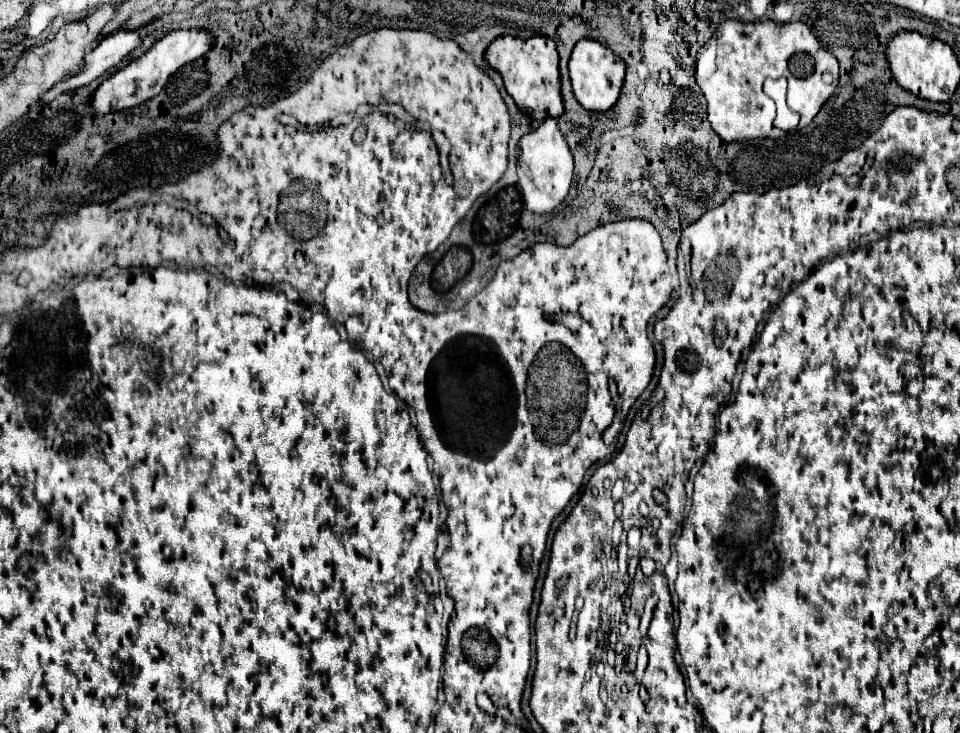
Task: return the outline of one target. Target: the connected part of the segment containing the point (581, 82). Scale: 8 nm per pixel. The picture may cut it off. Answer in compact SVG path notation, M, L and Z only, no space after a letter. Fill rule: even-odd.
M581 39L571 53L569 73L571 73L573 93L585 109L589 109L589 111L609 111L619 99L623 79L625 79L625 63L617 53L613 53L609 47L601 45L599 41Z

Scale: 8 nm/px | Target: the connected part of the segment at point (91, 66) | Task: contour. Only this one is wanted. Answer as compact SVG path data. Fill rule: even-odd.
M117 31L105 37L95 49L91 49L91 53L87 53L87 57L83 57L83 67L79 69L79 73L71 73L71 77L65 77L63 81L59 81L59 85L55 85L55 89L51 89L51 93L43 97L43 103L51 103L57 95L65 91L73 91L77 87L89 85L101 73L105 73L107 69L123 61L125 55L133 51L135 47L139 47L141 43L143 41L137 31Z

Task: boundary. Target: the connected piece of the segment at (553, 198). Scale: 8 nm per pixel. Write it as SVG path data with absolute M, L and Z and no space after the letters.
M551 117L545 119L539 125L539 129L521 137L519 155L517 155L517 175L519 175L519 185L523 189L525 207L533 213L539 215L551 213L567 197L573 181L573 155L555 119Z

